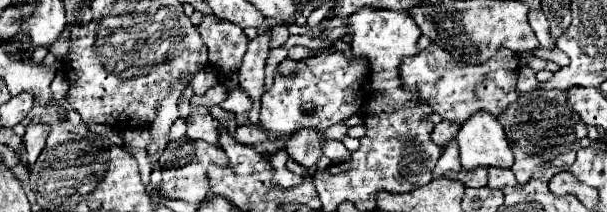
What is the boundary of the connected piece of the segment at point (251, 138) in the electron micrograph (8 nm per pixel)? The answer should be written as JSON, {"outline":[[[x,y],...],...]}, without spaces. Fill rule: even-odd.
{"outline":[[[239,125],[237,127],[237,133],[235,133],[235,139],[243,145],[249,145],[249,147],[255,147],[255,145],[263,145],[269,153],[275,153],[275,145],[267,139],[267,133],[261,129],[261,127],[251,127],[251,125]]]}

